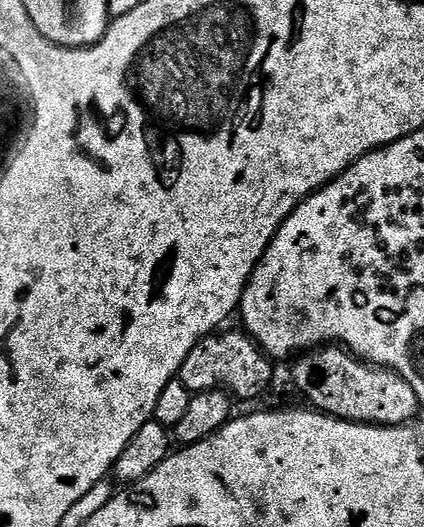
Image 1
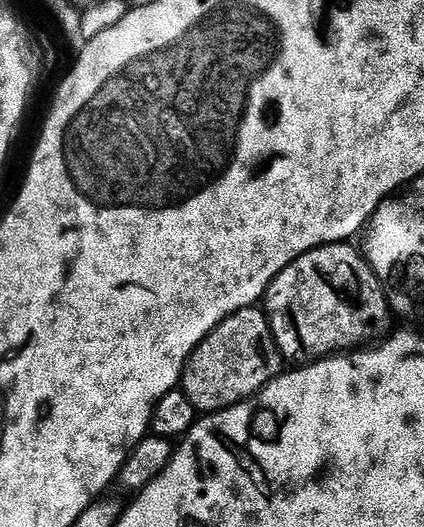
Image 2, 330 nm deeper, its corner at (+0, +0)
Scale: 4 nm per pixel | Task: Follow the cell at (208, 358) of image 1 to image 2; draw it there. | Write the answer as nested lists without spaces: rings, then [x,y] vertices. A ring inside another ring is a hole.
[[[259,307],[243,308],[226,318],[216,327],[203,342],[192,351],[192,357],[188,360],[188,367],[184,369],[182,377],[182,390],[194,402],[197,413],[211,414],[220,412],[223,408],[232,408],[255,396],[264,385],[276,379],[285,367],[286,361],[280,354],[280,348],[272,333],[272,327],[268,321],[267,311]]]

